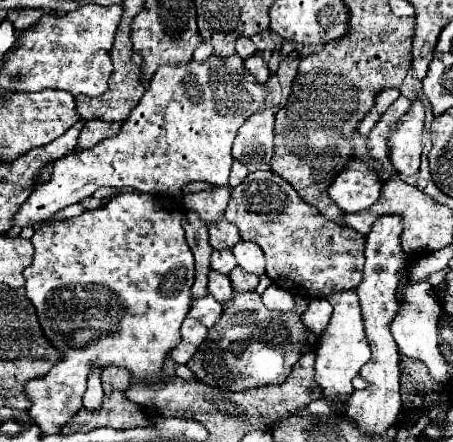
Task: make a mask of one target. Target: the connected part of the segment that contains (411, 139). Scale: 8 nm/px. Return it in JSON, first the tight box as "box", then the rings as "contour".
{"box":[389,101,425,175],"contour":[[[413,101],[411,111],[401,119],[399,129],[389,137],[391,161],[401,175],[415,175],[419,171],[421,157],[421,131],[423,131],[425,109]]]}

